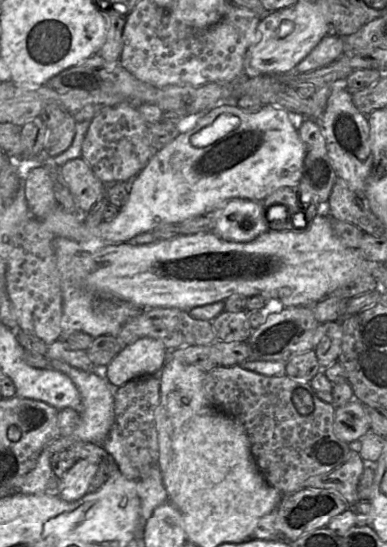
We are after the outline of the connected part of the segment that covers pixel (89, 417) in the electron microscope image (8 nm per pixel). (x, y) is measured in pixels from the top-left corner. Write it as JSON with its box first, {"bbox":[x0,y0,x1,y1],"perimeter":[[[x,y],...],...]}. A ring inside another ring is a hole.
{"bbox":[24,352,115,453],"perimeter":[[[24,352],[24,361],[27,365],[34,368],[55,370],[67,375],[77,387],[82,400],[81,421],[79,426],[71,435],[53,440],[45,450],[48,450],[50,453],[60,452],[67,450],[76,442],[88,442],[102,445],[115,423],[115,388],[109,384],[107,378],[104,379],[97,376],[95,373],[86,372],[69,366],[66,362],[29,352]]]}

